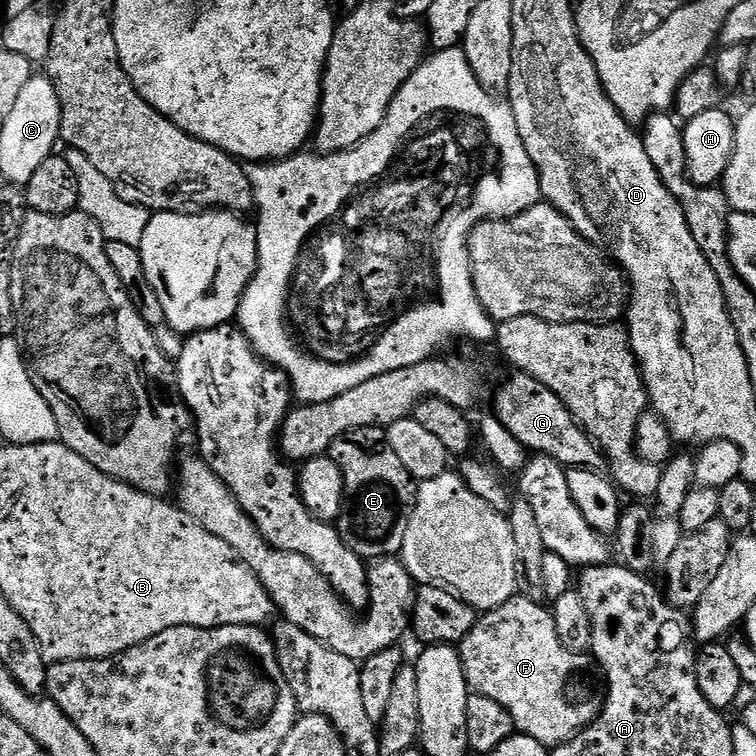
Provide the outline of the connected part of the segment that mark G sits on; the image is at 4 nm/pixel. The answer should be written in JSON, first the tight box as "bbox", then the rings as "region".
{"bbox":[494,374,602,470],"region":[[[512,374],[512,377],[496,392],[496,412],[494,412],[494,416],[495,419],[502,422],[502,426],[506,426],[506,430],[510,430],[510,434],[514,434],[514,438],[518,438],[518,442],[529,453],[549,456],[565,466],[591,468],[593,470],[601,467],[599,464],[600,460],[602,464],[602,453],[596,441],[572,417],[570,410],[562,402],[562,398],[558,398],[558,394],[554,394],[554,390],[542,386],[542,382],[538,382],[533,376]]]}

